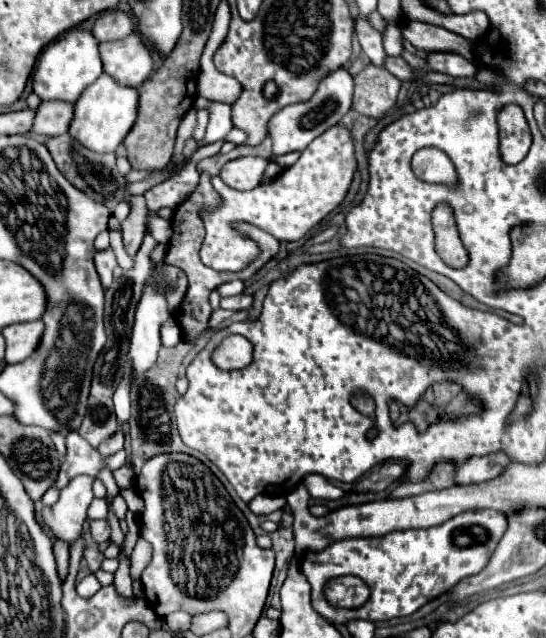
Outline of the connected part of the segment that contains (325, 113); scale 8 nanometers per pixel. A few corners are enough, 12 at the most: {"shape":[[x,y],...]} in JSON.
{"shape":[[335,69],[305,103],[269,119],[273,153],[303,151],[351,109],[353,77]]}

